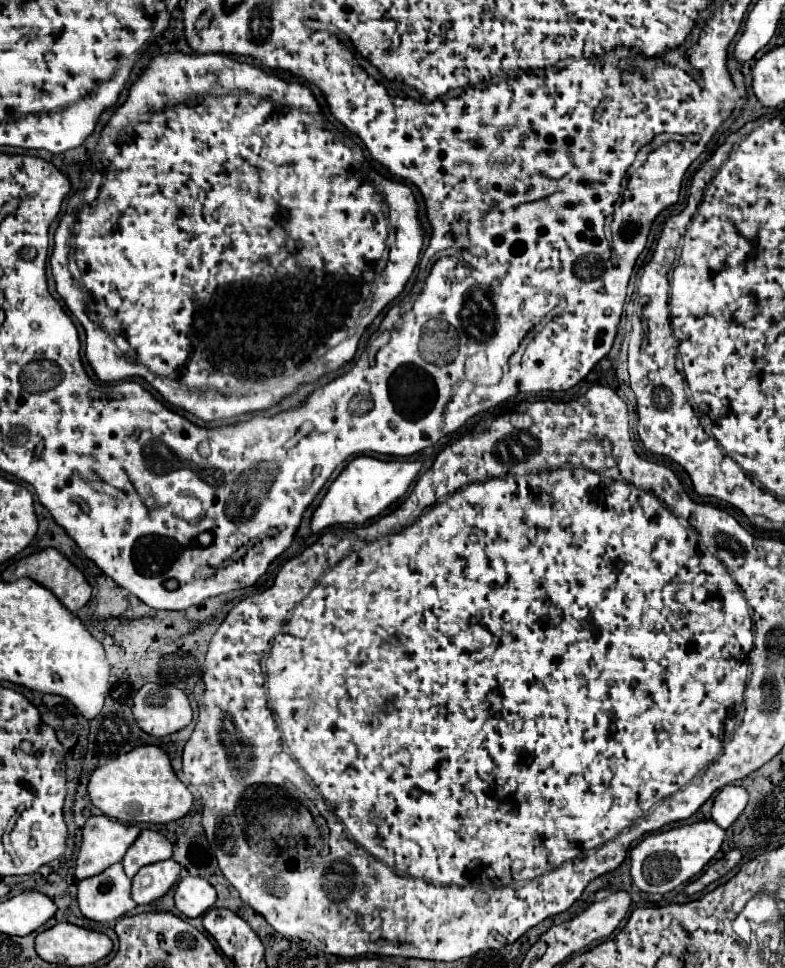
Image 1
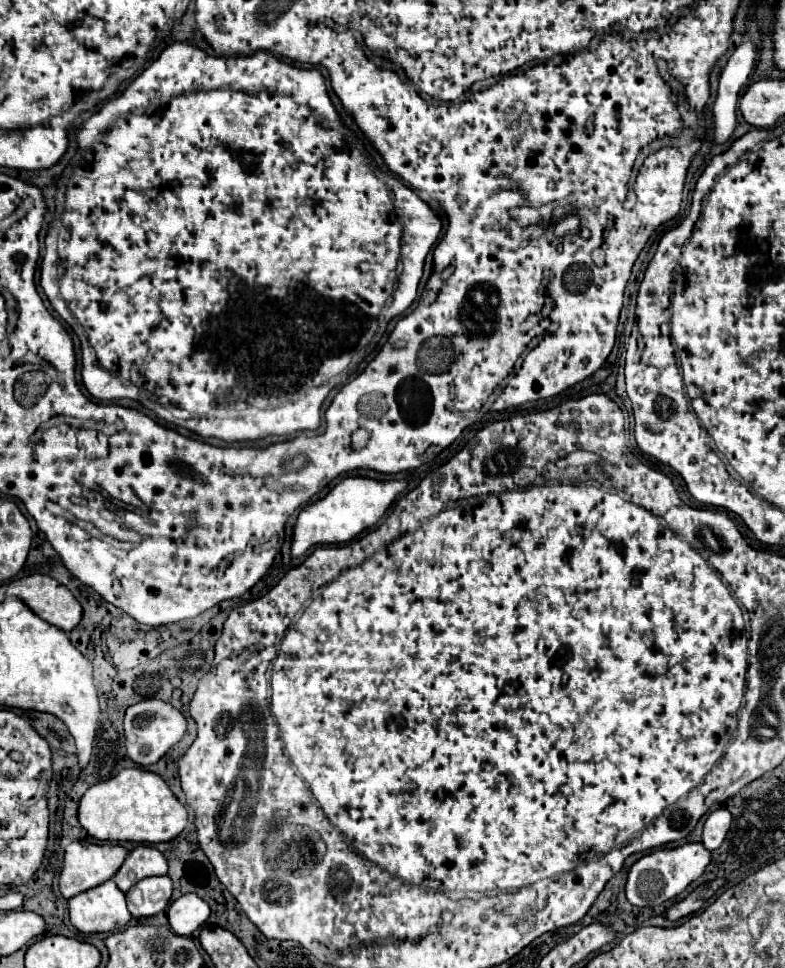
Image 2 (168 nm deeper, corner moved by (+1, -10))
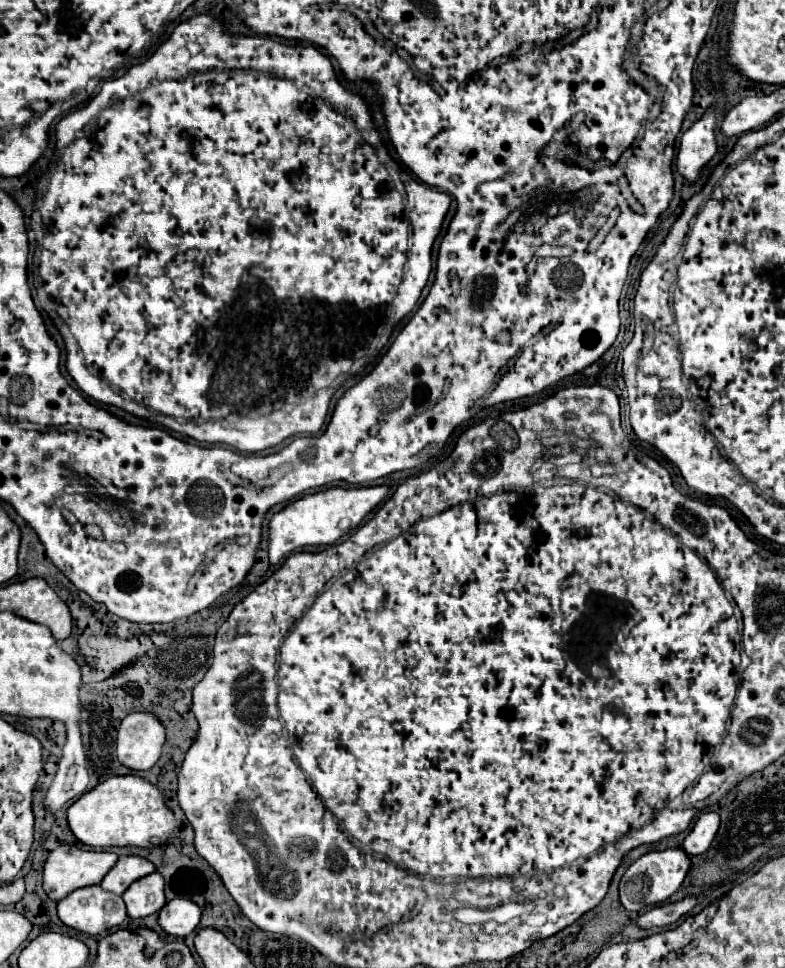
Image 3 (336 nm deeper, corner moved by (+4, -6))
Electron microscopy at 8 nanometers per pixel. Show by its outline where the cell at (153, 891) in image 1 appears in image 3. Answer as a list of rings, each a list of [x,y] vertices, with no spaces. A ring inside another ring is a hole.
[[[154,872],[136,880],[128,886],[122,898],[126,902],[130,918],[144,918],[154,912],[160,912],[160,908],[166,904],[162,874]]]

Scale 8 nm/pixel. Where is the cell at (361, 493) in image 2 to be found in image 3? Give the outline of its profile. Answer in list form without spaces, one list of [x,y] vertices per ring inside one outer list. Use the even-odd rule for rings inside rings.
[[[358,486],[358,488],[326,488],[316,494],[308,494],[284,510],[272,516],[270,520],[270,544],[268,556],[270,564],[280,564],[286,556],[294,550],[304,546],[330,546],[338,542],[342,536],[350,534],[358,528],[358,524],[378,506],[384,502],[388,494],[388,486]]]

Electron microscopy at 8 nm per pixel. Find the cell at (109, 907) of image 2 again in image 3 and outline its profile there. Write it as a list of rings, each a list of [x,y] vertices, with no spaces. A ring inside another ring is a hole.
[[[100,884],[78,888],[58,902],[60,920],[86,934],[102,934],[126,920],[122,896],[104,890]]]

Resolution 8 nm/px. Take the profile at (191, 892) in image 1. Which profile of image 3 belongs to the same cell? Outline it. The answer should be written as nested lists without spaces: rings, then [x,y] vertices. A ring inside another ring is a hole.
[[[180,896],[166,902],[166,906],[158,914],[158,922],[164,932],[176,938],[184,938],[198,926],[200,916],[202,910],[198,908],[198,904]]]

